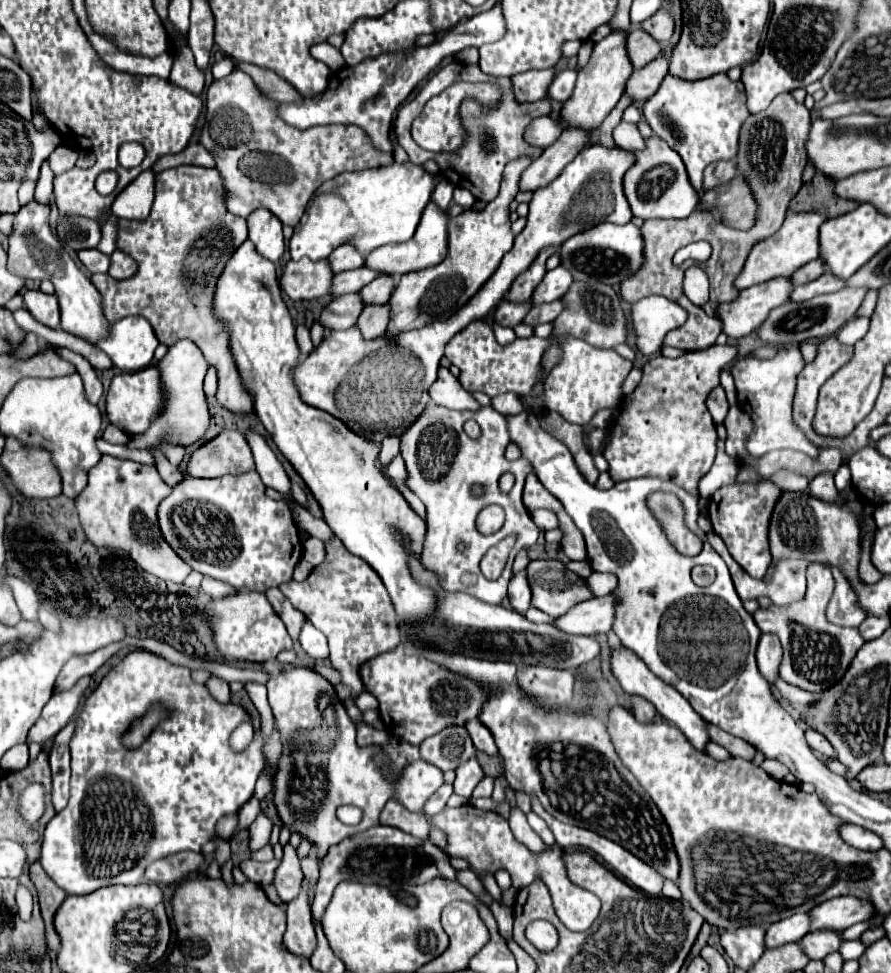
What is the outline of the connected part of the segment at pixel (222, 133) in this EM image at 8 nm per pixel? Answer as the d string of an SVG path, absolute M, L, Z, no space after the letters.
M239 69L211 83L205 117L207 125L199 141L213 153L217 171L225 181L225 189L229 191L227 209L239 217L267 209L283 225L295 227L323 181L343 171L393 163L393 153L375 151L365 133L355 125L325 125L299 131L283 123L277 117L277 103L265 99L253 79Z

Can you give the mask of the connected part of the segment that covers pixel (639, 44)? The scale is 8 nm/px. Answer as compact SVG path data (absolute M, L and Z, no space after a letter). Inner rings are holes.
M639 27L633 29L627 37L627 51L629 51L629 59L635 69L641 69L649 61L657 59L663 53L663 49L665 49L663 43L659 43L657 39L647 35L647 31L643 31Z

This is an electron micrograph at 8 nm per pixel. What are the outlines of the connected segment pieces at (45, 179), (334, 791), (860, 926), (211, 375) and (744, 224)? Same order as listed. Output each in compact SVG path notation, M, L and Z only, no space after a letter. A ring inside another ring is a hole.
M43 163L33 199L35 199L37 203L41 203L41 205L49 205L49 203L51 203L51 197L53 197L53 173L51 173L49 165Z
M285 667L275 677L269 677L265 683L269 691L269 705L275 715L275 725L281 735L281 759L275 767L275 787L273 787L273 803L277 807L279 819L283 827L291 827L301 837L309 839L317 847L317 859L323 859L327 855L327 847L343 841L345 837L355 835L357 831L365 831L373 825L379 825L379 813L383 805L389 799L402 800L402 805L411 812L421 812L427 799L444 784L443 771L439 771L435 765L427 761L415 761L411 763L399 781L391 783L381 775L381 761L377 761L379 751L375 745L363 749L355 743L355 725L349 719L347 711L343 709L343 703L337 697L335 687L313 667ZM339 805L355 805L363 811L363 819L359 825L343 825L335 817L335 809Z
M863 921L863 923L857 923L857 925L849 927L849 929L845 929L841 935L843 935L843 939L859 939L869 927L871 927L871 925L869 925L867 921Z
M211 367L205 377L205 395L215 397L215 393L217 393L217 371Z
M743 175L707 191L703 201L711 205L721 221L735 229L751 229L757 219L757 203L755 195L751 195L751 187Z

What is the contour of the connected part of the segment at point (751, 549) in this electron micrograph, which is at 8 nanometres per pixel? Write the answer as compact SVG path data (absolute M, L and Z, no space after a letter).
M771 481L761 483L731 483L715 491L709 503L709 517L713 531L727 543L733 559L755 579L761 579L767 571L767 527L769 517L783 491L775 487Z

